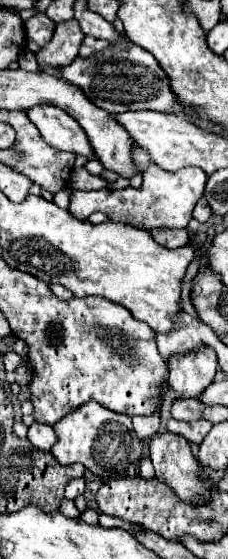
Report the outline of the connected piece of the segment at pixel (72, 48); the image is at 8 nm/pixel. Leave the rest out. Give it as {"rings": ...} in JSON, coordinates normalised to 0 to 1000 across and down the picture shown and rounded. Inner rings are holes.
{"rings":[[[303,34],[241,45],[241,59],[224,73],[162,91],[162,113],[171,120],[294,120],[294,113],[320,113],[320,106],[346,98],[346,84],[364,77],[364,55],[346,48],[338,34]]]}

